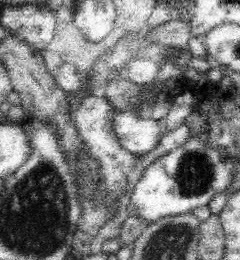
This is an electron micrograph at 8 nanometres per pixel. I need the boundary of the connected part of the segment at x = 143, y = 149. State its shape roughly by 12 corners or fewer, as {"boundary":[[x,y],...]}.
{"boundary":[[116,110],[111,119],[121,146],[138,156],[164,133],[158,120]]}

